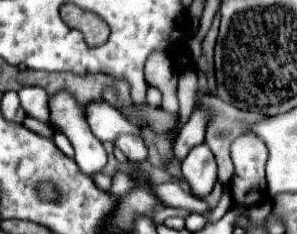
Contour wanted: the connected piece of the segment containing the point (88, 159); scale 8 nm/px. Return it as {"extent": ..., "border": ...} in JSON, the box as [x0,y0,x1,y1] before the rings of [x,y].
{"extent":[49,92,107,174],"border":[[[55,92],[49,98],[49,120],[73,144],[79,170],[83,174],[101,172],[101,168],[107,164],[107,152],[91,132],[81,104],[77,104],[69,92]]]}

